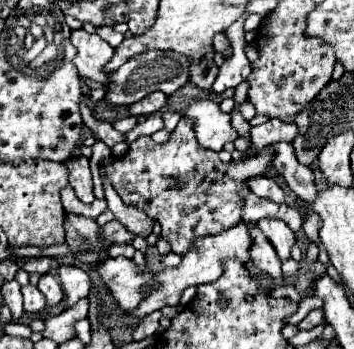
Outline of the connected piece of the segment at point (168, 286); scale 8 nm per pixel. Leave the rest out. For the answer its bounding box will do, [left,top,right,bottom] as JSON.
[131,221,257,317]

